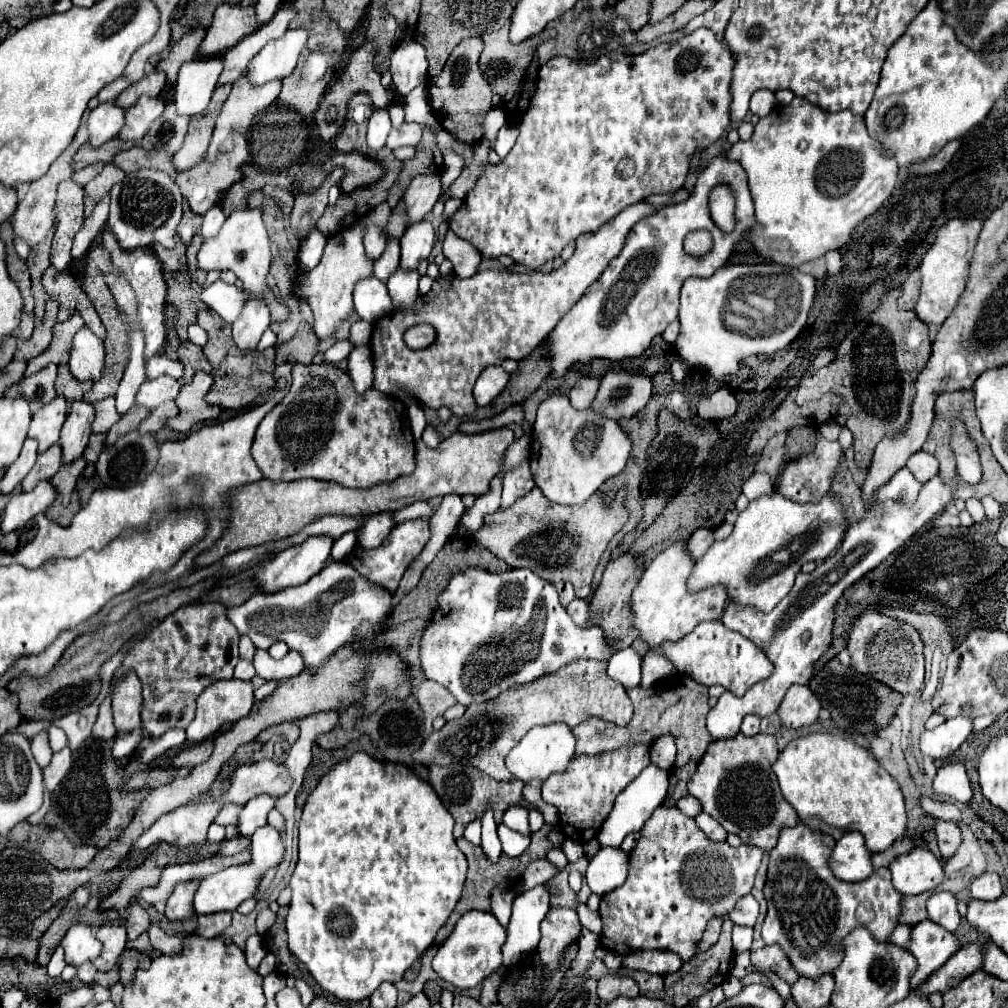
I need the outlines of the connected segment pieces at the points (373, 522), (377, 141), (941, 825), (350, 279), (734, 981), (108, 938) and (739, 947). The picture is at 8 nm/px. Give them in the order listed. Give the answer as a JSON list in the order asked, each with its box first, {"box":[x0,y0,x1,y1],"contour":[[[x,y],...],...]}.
[{"box":[357,512,393,548],"contour":[[[379,512],[367,518],[367,522],[363,524],[363,528],[357,534],[357,542],[361,544],[361,548],[377,548],[387,536],[389,530],[393,528],[393,520],[389,512]]]},{"box":[367,110,391,150],"contour":[[[373,110],[369,118],[369,130],[367,130],[367,144],[371,150],[379,150],[385,146],[387,134],[391,130],[391,120],[387,110]]]},{"box":[933,820,961,860],"contour":[[[935,820],[933,832],[937,838],[939,850],[941,850],[943,858],[947,860],[957,850],[957,846],[961,844],[961,832],[959,832],[955,822],[945,822],[945,820]]]},{"box":[293,226,373,340],"contour":[[[359,226],[347,228],[343,230],[343,238],[345,238],[343,244],[335,244],[333,240],[329,240],[317,268],[309,270],[309,274],[301,276],[293,286],[293,292],[311,306],[315,314],[313,328],[321,340],[329,338],[335,332],[335,328],[353,312],[355,282],[361,278],[373,276],[373,262],[367,260],[365,250],[363,250],[363,230]]]},{"box":[723,976,743,998],"contour":[[[729,976],[729,978],[725,978],[725,982],[723,982],[723,990],[725,990],[725,996],[727,996],[727,998],[733,998],[733,996],[737,996],[737,994],[743,990],[743,984],[741,984],[739,978]]]},{"box":[93,924,127,972],"contour":[[[115,924],[99,926],[97,938],[101,940],[103,950],[101,950],[101,956],[93,960],[93,964],[99,972],[109,972],[117,964],[121,952],[125,950],[125,944],[127,944],[125,926],[121,926],[121,924],[119,926],[115,926]]]},{"box":[733,926,753,952],"contour":[[[733,926],[733,948],[735,952],[743,952],[751,948],[751,940],[753,940],[753,928],[749,926]]]}]

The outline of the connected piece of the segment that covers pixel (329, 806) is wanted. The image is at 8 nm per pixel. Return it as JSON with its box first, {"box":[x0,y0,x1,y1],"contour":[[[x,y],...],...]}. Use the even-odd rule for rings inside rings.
{"box":[285,752,467,1000],"contour":[[[365,752],[353,754],[349,760],[339,762],[333,770],[329,770],[317,784],[317,788],[309,794],[303,816],[299,820],[299,860],[295,866],[295,872],[291,876],[291,904],[289,914],[285,920],[287,934],[289,934],[289,950],[307,966],[311,976],[317,980],[317,984],[337,996],[339,1000],[365,1000],[369,994],[379,988],[383,982],[399,982],[403,978],[403,972],[433,944],[433,938],[437,930],[447,922],[451,916],[457,900],[461,898],[461,890],[465,884],[465,872],[467,872],[467,860],[465,854],[457,848],[453,838],[453,816],[443,806],[443,802],[437,798],[433,786],[413,772],[409,766],[401,766],[395,762],[381,762],[371,758]]]}

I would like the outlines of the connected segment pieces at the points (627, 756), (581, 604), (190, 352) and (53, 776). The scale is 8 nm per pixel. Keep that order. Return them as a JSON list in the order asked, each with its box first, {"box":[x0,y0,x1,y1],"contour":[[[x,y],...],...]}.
[{"box":[543,744,649,844],"contour":[[[645,744],[621,748],[615,752],[601,752],[597,756],[577,756],[573,758],[565,774],[551,774],[543,782],[543,800],[557,806],[563,834],[573,842],[585,844],[599,834],[601,824],[609,816],[617,794],[631,780],[635,780],[647,764],[649,748]]]},{"box":[567,598,591,624],"contour":[[[575,598],[575,600],[571,602],[571,606],[567,606],[567,612],[573,616],[573,620],[575,620],[577,624],[585,624],[585,622],[589,622],[589,620],[591,620],[589,604],[587,604],[585,600]]]},{"box":[177,342,213,384],"contour":[[[191,342],[181,344],[179,350],[177,350],[177,354],[179,354],[179,360],[181,360],[183,366],[185,366],[183,384],[191,382],[193,376],[195,376],[195,372],[199,372],[199,370],[203,370],[203,372],[211,372],[211,370],[213,370],[211,364],[207,362],[207,358],[203,356],[203,350],[201,350],[199,346],[191,344]]]},{"box":[43,748,71,790],"contour":[[[63,748],[61,752],[53,754],[49,766],[43,768],[43,782],[47,790],[55,790],[59,786],[59,782],[65,778],[65,774],[71,768],[71,750]]]}]

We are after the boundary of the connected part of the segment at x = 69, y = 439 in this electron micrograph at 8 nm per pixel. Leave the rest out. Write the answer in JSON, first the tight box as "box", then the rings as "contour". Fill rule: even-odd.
{"box":[61,400,95,462],"contour":[[[79,400],[71,404],[69,416],[63,424],[61,430],[61,446],[63,446],[63,462],[73,462],[77,458],[81,458],[89,436],[91,436],[91,424],[95,418],[95,410],[93,404]]]}

